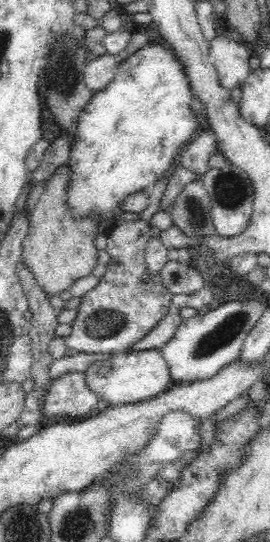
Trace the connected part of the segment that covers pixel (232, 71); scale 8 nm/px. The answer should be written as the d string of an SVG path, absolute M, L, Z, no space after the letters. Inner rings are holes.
M215 36L210 43L210 55L218 70L218 80L226 90L241 86L252 71L248 66L251 58L249 47L236 43L232 38Z

